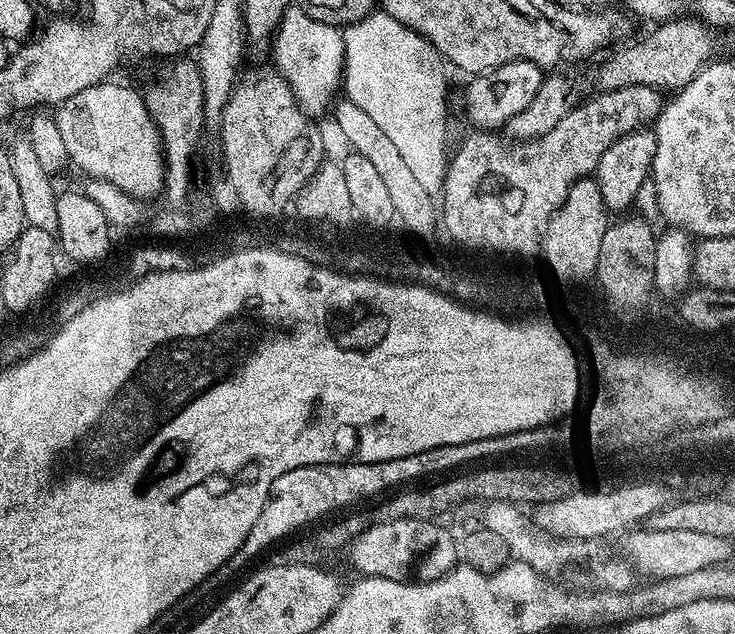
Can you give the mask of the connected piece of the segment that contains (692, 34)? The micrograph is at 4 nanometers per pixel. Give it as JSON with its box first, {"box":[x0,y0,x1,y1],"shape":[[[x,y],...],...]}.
{"box":[596,17,714,91],"shape":[[[682,17],[659,23],[638,42],[623,45],[600,66],[596,74],[599,91],[622,89],[624,86],[650,85],[661,90],[678,90],[689,83],[712,58],[714,33],[711,27],[694,17]]]}

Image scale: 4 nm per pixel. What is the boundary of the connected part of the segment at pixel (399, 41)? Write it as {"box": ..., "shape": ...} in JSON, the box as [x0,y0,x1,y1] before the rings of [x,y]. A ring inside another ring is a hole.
{"box":[342,10,448,185],"shape":[[[374,10],[366,18],[359,20],[357,23],[349,24],[343,29],[344,38],[344,69],[342,88],[345,92],[356,92],[354,95],[354,101],[357,106],[361,107],[366,114],[370,114],[371,118],[374,118],[374,122],[378,124],[379,129],[386,134],[387,138],[390,138],[399,153],[402,154],[403,161],[406,162],[407,168],[410,169],[411,173],[418,178],[419,182],[427,185],[430,180],[443,177],[446,171],[446,152],[444,156],[444,131],[447,130],[448,124],[448,104],[444,101],[444,68],[446,69],[445,61],[442,59],[439,52],[432,45],[428,39],[420,33],[415,32],[413,28],[408,28],[404,24],[398,22],[394,18],[390,18],[383,12],[383,10]]]}

